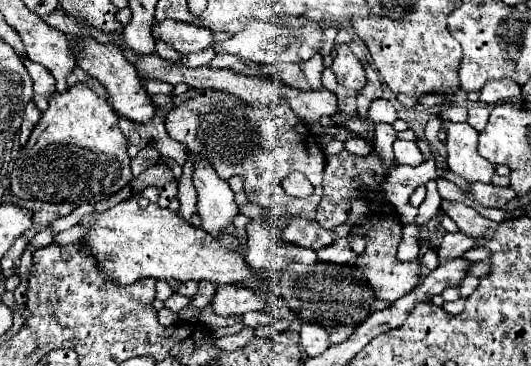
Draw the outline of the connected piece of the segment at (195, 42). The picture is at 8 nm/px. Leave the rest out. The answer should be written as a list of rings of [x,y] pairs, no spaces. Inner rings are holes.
[[[174,19],[154,23],[152,35],[160,41],[166,41],[166,45],[176,49],[178,53],[198,53],[198,51],[210,47],[210,43],[212,43],[210,29],[174,21]]]

